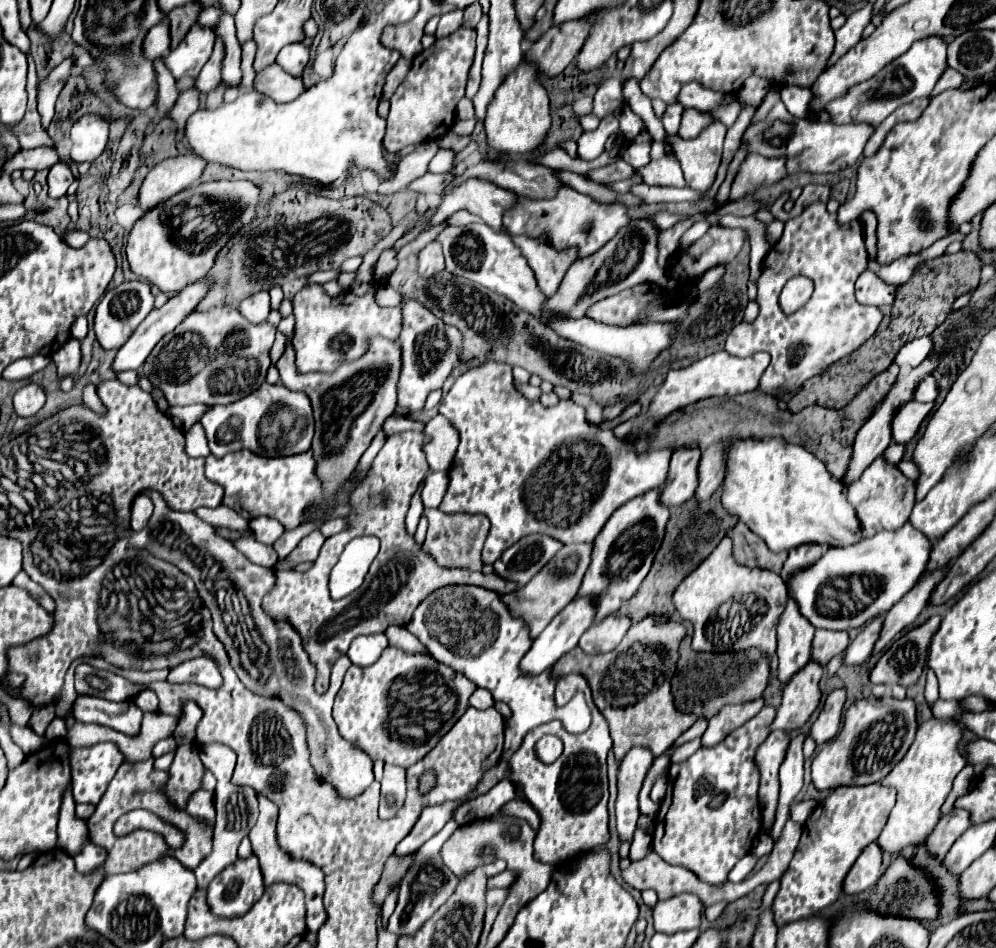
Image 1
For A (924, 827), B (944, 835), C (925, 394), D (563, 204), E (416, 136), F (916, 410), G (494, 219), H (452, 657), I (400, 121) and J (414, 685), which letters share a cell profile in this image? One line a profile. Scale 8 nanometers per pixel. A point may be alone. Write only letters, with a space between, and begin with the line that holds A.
A
B
C
D
E I
F
G
H
J

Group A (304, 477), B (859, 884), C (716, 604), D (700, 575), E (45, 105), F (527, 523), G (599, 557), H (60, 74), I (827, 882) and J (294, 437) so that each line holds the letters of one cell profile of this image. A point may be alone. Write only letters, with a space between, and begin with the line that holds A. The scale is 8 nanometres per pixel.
A
B
C D
E H
F
G
I
J

